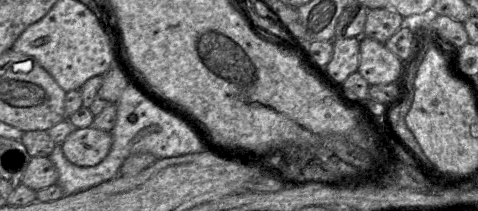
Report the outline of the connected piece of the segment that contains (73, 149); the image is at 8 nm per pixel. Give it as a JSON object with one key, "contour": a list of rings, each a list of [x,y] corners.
{"contour":[[[93,126],[74,129],[60,144],[66,159],[76,166],[100,163],[112,146],[112,133]]]}

